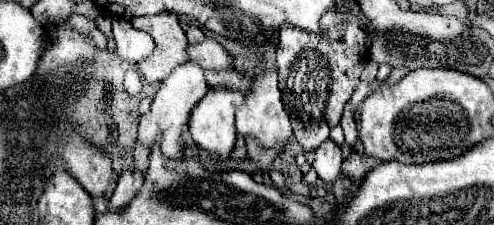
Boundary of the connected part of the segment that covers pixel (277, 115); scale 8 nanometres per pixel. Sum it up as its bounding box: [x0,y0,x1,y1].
[235,71,293,147]

